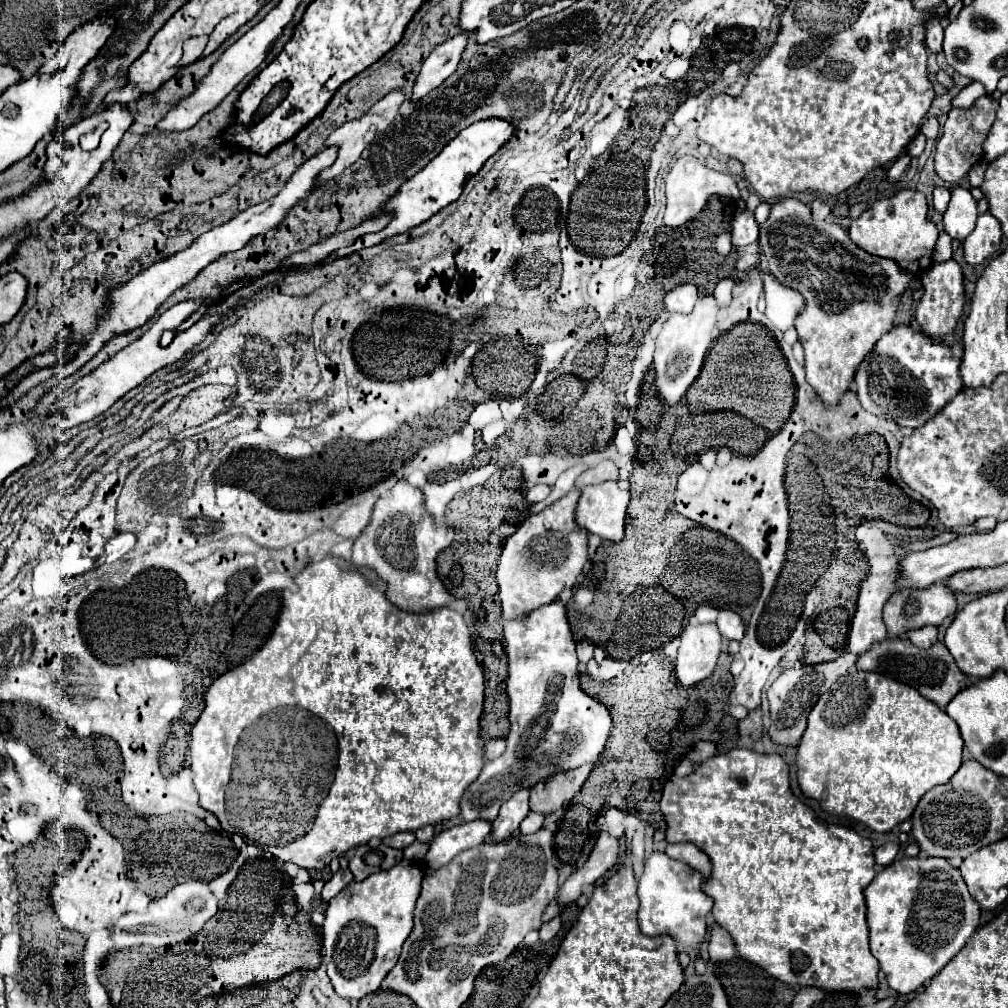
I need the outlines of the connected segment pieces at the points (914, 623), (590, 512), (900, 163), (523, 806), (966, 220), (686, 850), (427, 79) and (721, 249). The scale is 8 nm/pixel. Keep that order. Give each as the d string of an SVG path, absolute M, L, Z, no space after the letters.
M937 583L921 593L893 593L883 607L883 621L891 637L903 637L911 629L941 625L955 609L955 595Z
M603 481L599 485L591 485L589 489L583 489L583 495L577 505L577 523L585 527L589 533L601 535L609 541L621 541L623 539L623 527L625 527L625 511L629 503L629 487L619 485L617 481Z
M903 154L899 157L887 172L889 180L898 181L909 166L910 162L911 157L908 154Z
M521 789L509 801L505 801L505 805L501 805L501 811L493 821L493 829L489 835L491 841L503 843L505 839L509 839L519 829L527 813L529 813L529 791Z
M955 187L951 191L951 201L947 205L947 211L943 215L945 233L949 233L953 239L963 241L977 221L977 205L969 189Z
M677 843L677 845L667 845L665 853L671 857L671 859L677 859L677 861L683 861L699 871L703 871L703 879L709 877L709 871L711 871L711 863L707 859L707 855L697 849L697 845L693 843Z
M459 33L451 39L447 39L443 45L433 49L433 53L423 61L423 67L417 75L415 87L413 87L413 97L411 99L421 99L425 93L441 85L459 65L461 53L467 47L467 39L473 33Z
M725 231L725 233L721 233L715 239L715 251L719 255L727 255L731 249L733 249L733 245L731 245L731 231Z

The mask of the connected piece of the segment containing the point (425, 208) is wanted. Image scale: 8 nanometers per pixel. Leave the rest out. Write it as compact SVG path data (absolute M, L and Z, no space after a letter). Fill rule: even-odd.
M489 117L485 121L477 121L477 123L469 125L467 129L463 129L453 141L449 141L449 145L421 173L417 173L417 177L411 177L409 181L405 181L405 185L397 191L397 197L393 197L393 201L389 201L389 205L385 205L385 211L393 211L395 213L385 229L381 229L379 233L373 233L373 235L365 235L361 239L361 245L351 245L347 249L341 249L339 253L333 253L327 259L327 263L337 259L337 257L351 255L353 251L357 251L361 247L377 245L383 239L391 237L391 235L405 233L411 227L427 221L439 209L443 209L449 203L457 201L461 191L463 191L463 187L465 187L465 183L485 165L485 161L489 157L493 157L515 135L515 131L517 131L517 127L513 123L509 123L509 121L503 121L501 117Z

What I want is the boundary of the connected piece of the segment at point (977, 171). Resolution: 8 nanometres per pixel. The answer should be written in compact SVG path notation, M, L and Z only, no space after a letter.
M981 161L972 166L968 173L969 183L972 187L980 187L984 181L984 174L987 168L987 163Z

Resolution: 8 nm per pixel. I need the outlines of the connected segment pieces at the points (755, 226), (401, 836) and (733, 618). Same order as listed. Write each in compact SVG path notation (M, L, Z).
M737 211L733 215L731 231L735 247L745 247L759 241L759 223L755 221L755 215L749 211Z
M395 833L391 837L385 837L383 841L385 841L385 845L389 845L393 849L405 849L415 841L415 833Z
M721 609L721 611L719 611L717 627L719 627L721 635L727 637L727 639L737 639L737 641L741 641L743 635L745 635L743 619L741 619L735 611L729 611L729 609Z

